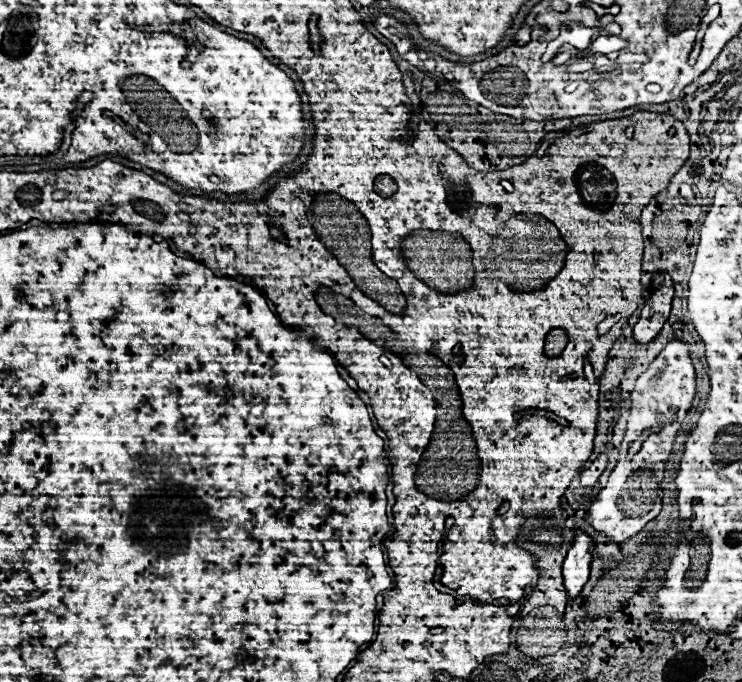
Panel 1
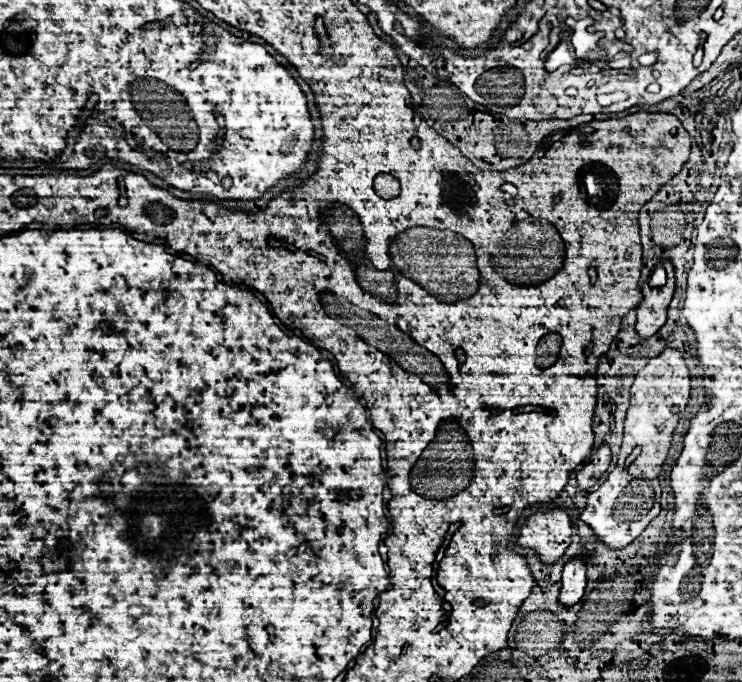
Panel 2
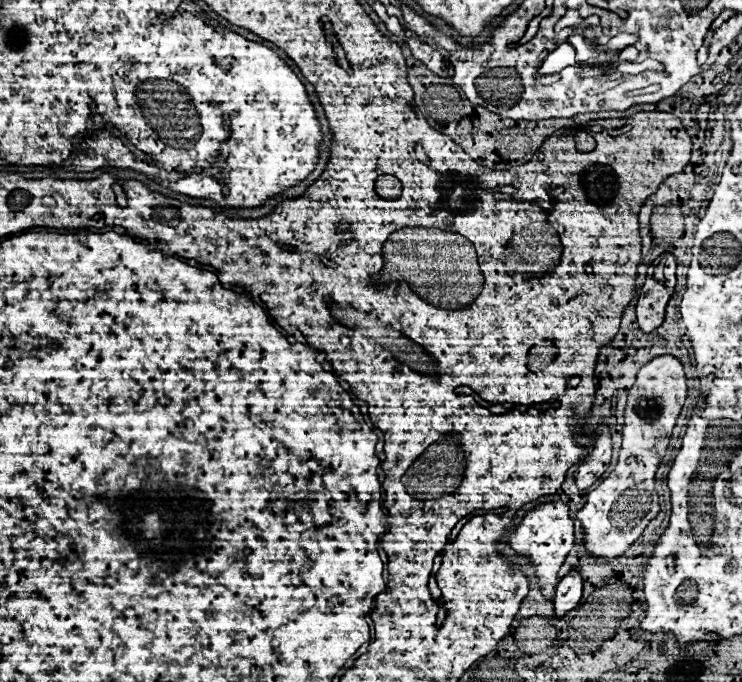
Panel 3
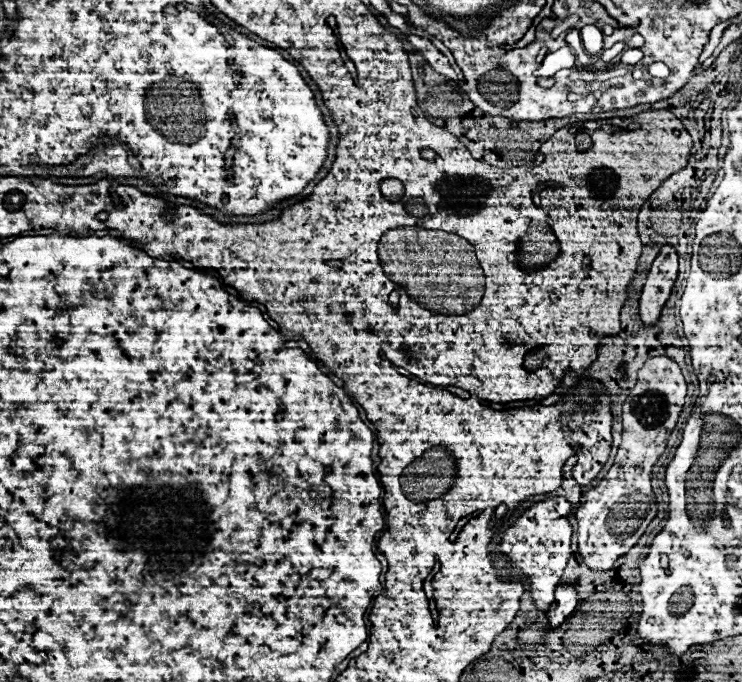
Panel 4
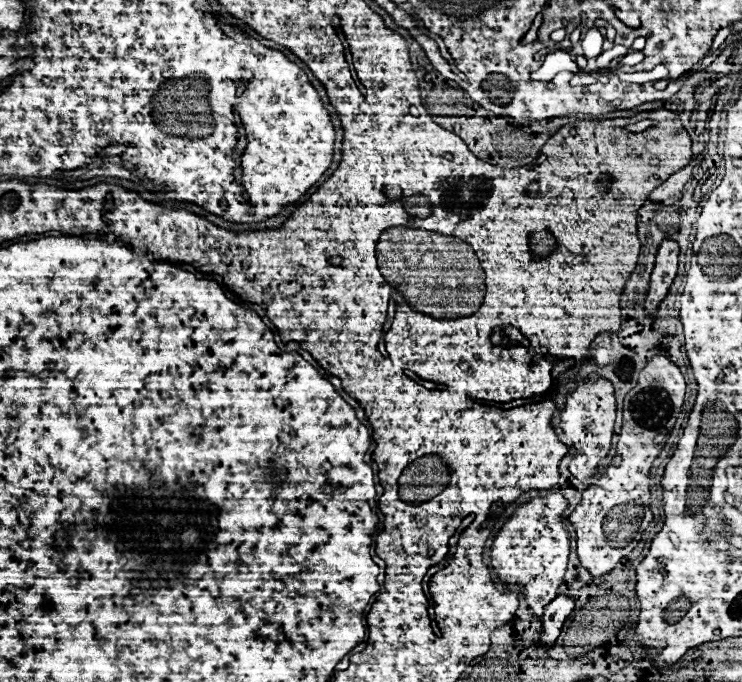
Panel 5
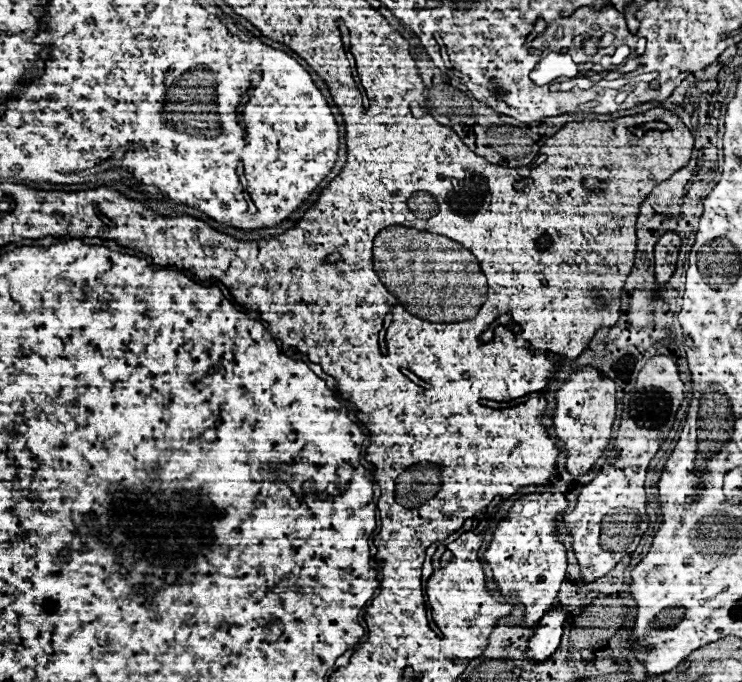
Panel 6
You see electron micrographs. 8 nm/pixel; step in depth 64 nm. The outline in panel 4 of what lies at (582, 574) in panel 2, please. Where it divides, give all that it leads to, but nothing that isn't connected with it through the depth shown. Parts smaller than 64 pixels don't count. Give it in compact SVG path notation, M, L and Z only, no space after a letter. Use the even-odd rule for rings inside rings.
M558 584L556 600L550 604L550 610L548 610L548 624L552 628L560 626L576 610L576 604L578 604L576 586L574 584Z

